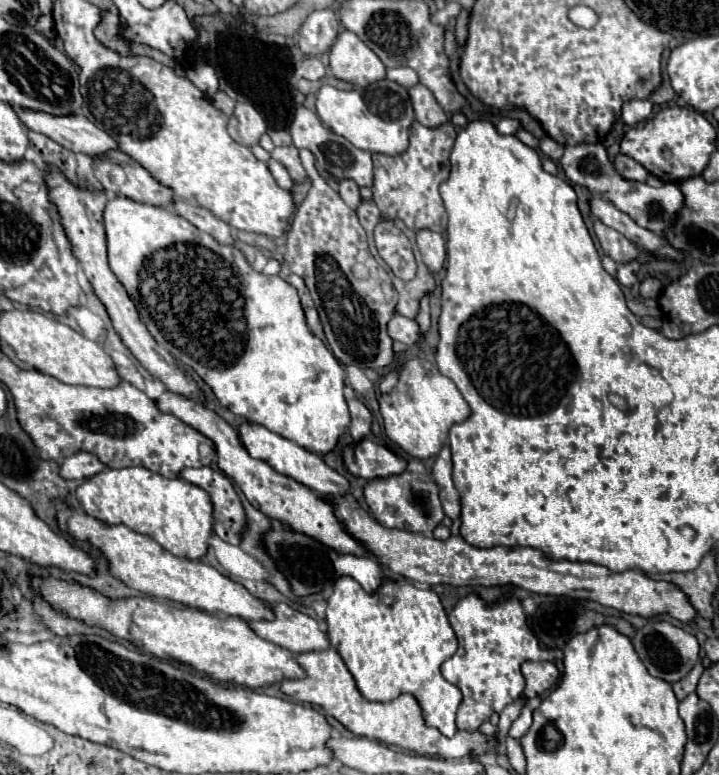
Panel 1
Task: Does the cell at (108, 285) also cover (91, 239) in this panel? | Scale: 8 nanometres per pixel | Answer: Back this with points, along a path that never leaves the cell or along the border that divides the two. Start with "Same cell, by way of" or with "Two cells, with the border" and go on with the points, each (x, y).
Same cell, by way of (100, 262)

